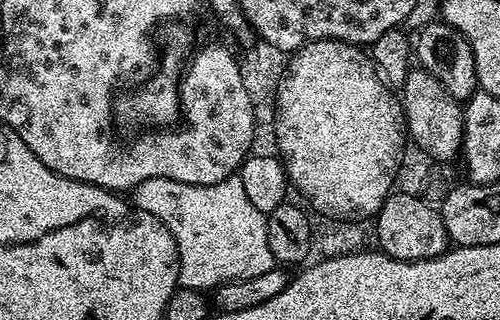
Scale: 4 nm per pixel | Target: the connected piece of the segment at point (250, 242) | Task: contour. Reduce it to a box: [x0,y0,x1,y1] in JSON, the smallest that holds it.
[131,175,277,291]

